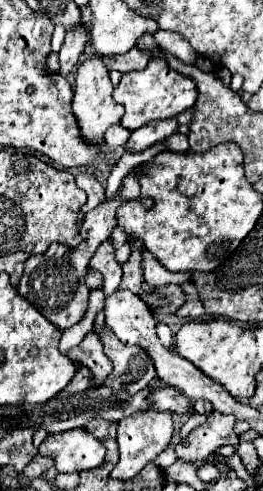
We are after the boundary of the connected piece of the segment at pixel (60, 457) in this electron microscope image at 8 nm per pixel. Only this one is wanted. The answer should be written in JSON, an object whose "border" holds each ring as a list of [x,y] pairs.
{"border":[[[84,429],[50,435],[40,445],[40,455],[50,457],[60,473],[80,473],[98,467],[104,461],[106,447]]]}

